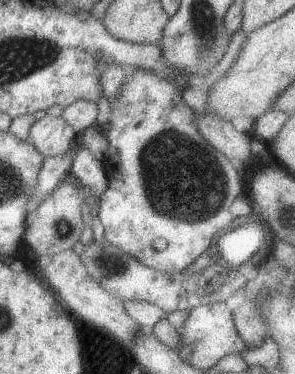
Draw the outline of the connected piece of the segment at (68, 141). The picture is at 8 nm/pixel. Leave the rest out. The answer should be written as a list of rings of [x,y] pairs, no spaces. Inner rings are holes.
[[[45,115],[29,129],[30,143],[43,157],[61,156],[73,151],[77,132],[65,122],[62,115]]]

